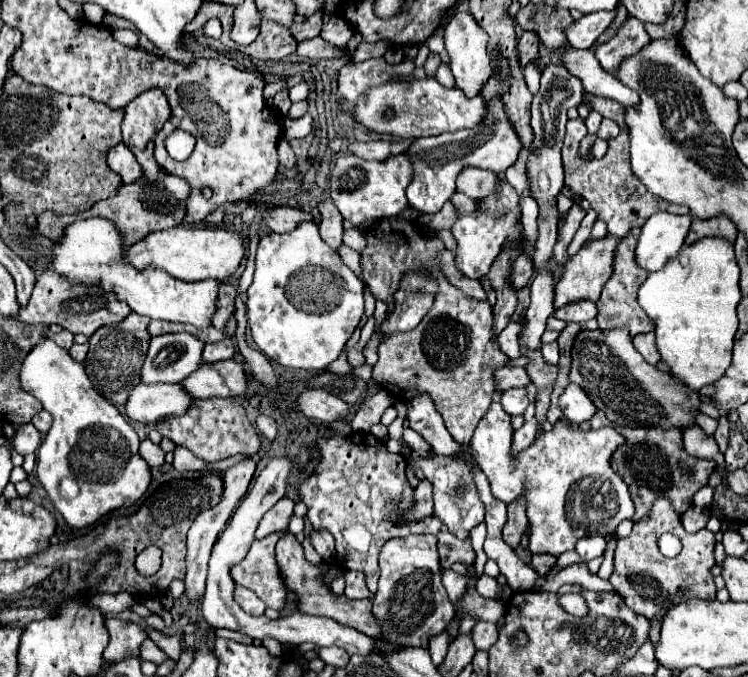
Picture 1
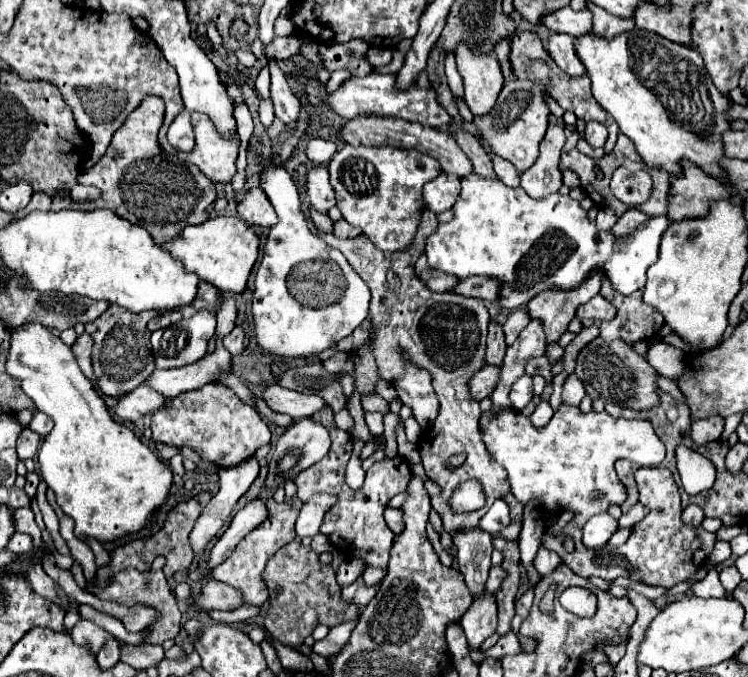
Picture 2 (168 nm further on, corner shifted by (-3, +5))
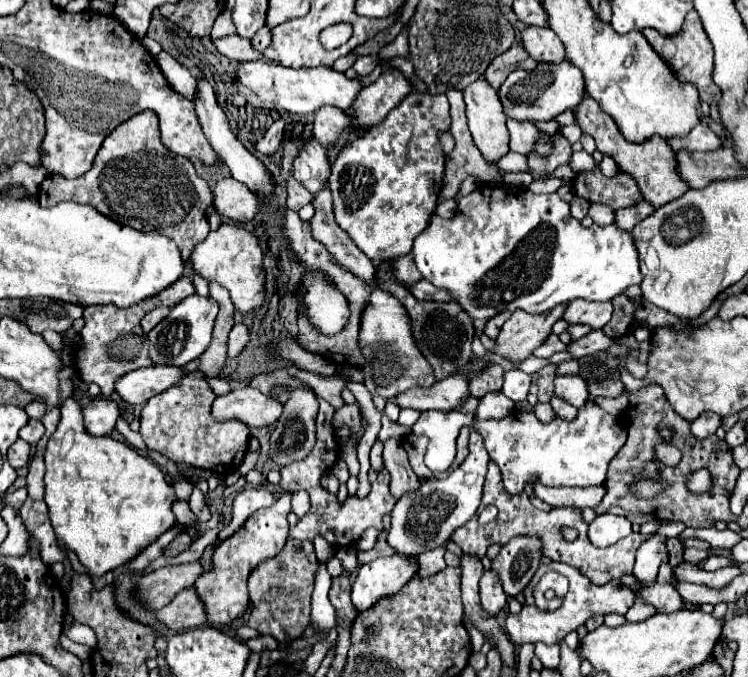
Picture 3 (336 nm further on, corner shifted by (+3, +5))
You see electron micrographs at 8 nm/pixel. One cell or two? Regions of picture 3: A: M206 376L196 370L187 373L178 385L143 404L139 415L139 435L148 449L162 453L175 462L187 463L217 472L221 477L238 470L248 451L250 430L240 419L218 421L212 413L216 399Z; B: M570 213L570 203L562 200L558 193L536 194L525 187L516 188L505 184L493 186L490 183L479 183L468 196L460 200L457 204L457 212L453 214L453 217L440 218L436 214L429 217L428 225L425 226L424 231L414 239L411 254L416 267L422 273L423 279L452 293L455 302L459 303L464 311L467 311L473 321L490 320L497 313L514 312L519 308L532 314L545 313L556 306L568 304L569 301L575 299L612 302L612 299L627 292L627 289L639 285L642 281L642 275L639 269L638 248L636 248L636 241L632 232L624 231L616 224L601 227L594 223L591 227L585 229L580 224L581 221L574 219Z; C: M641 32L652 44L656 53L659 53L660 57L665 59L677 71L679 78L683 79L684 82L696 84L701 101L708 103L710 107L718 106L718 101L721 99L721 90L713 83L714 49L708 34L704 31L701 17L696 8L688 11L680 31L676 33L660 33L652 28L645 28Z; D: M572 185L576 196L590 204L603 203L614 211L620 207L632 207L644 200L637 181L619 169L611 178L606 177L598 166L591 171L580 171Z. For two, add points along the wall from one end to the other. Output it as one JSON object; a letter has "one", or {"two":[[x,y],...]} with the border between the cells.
{"A":"one","B":"one","C":"one","D":"one"}

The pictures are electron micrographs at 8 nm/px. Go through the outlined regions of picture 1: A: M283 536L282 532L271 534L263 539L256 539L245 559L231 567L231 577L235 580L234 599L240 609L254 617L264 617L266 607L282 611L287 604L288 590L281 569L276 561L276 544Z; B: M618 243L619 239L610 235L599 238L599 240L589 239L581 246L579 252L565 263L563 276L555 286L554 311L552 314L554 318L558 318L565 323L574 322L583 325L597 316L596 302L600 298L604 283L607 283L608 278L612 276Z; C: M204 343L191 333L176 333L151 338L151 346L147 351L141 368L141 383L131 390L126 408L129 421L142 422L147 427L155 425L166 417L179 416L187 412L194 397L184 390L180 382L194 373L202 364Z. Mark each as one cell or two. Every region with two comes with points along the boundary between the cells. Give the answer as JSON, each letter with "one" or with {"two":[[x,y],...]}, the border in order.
{"A":{"two":[[236,585],[238,584],[250,589],[266,606]]},"B":{"two":[[595,303],[591,300],[575,300],[554,309]]},"C":{"two":[[141,383],[160,382],[179,383]]}}

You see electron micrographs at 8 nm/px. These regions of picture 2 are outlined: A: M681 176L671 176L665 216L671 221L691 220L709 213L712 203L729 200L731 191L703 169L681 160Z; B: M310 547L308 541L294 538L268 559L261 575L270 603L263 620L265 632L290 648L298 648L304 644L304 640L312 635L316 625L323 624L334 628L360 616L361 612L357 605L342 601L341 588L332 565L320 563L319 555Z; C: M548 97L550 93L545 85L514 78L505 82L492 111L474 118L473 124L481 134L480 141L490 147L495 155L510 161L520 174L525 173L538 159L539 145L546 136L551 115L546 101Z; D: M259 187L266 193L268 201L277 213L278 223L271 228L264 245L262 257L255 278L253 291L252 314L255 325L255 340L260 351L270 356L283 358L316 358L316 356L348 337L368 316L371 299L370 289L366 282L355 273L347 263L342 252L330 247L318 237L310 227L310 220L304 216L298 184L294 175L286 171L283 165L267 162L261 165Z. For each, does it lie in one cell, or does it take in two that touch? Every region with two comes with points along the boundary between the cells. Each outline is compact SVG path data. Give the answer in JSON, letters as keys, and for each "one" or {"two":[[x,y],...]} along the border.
{"A":"one","B":"one","C":"one","D":"one"}

